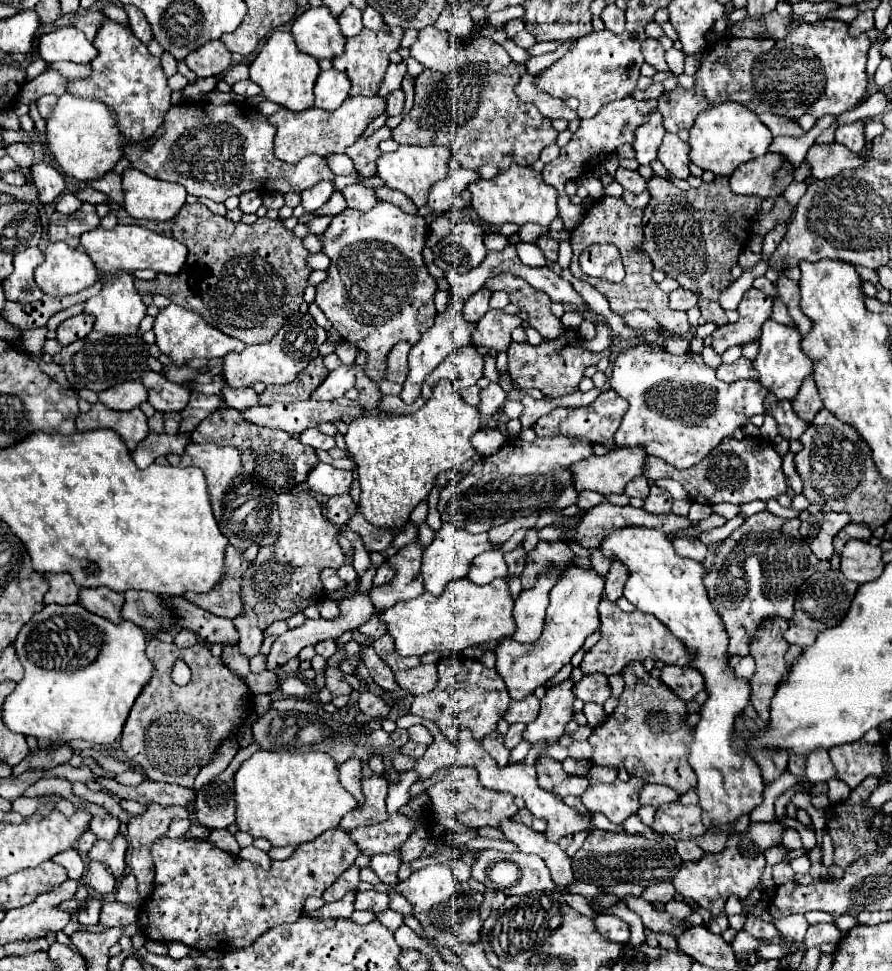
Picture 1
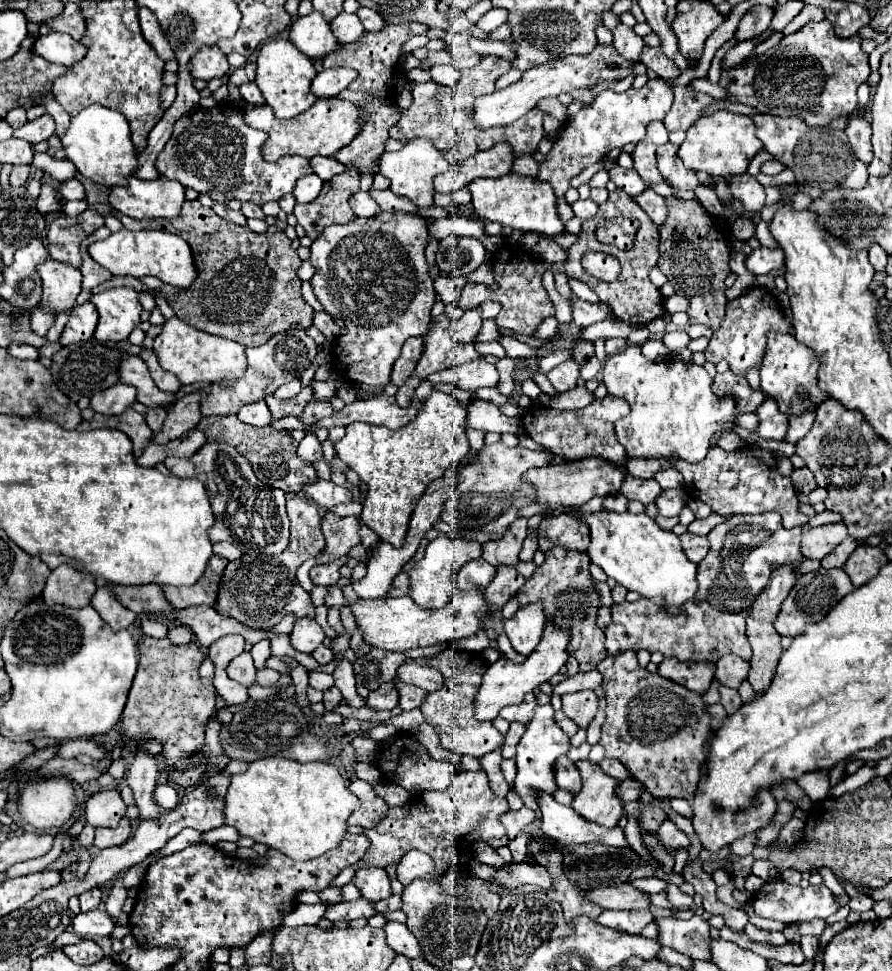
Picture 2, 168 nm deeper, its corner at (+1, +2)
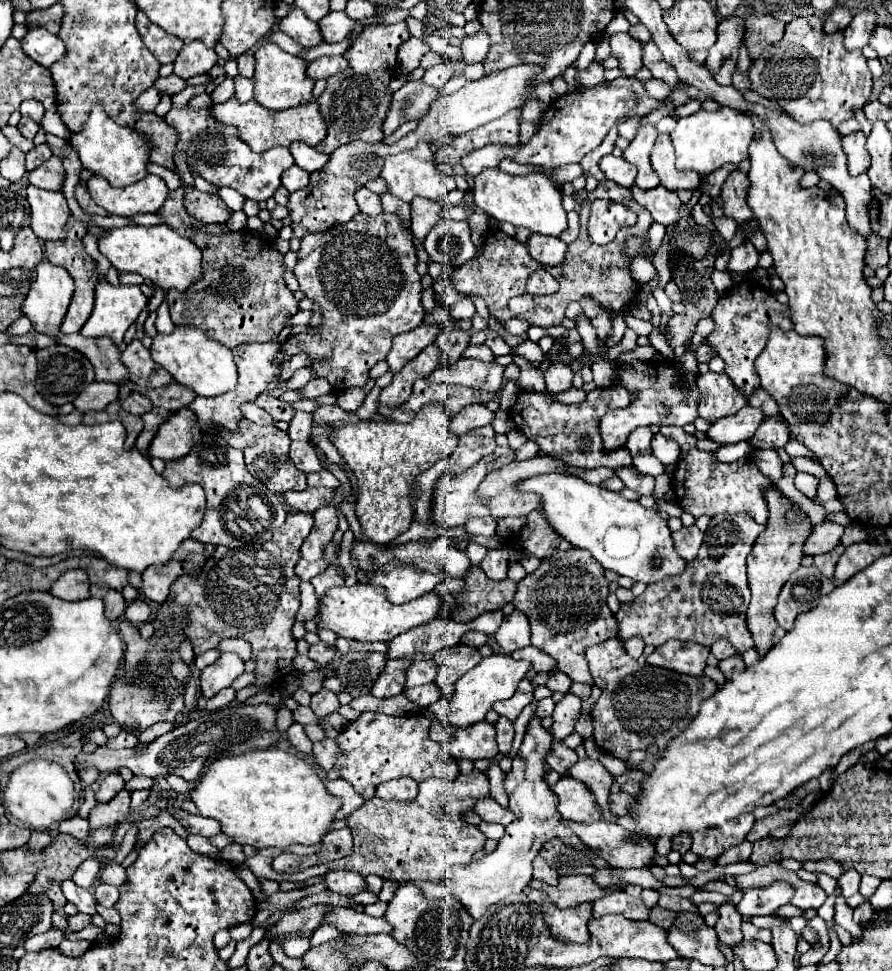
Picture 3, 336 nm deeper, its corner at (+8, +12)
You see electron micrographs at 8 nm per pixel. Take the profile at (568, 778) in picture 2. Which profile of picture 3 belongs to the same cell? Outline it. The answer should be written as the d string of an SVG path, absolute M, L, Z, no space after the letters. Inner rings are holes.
M553 743L551 745L551 753L545 757L547 759L547 765L557 771L559 775L565 775L567 769L579 759L575 749L569 749L565 743Z

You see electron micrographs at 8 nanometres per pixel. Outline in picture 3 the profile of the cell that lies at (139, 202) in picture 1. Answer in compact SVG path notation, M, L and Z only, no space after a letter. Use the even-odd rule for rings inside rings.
M91 175L87 179L87 191L93 201L103 207L109 215L133 217L139 213L157 213L167 199L165 181L157 175L147 175L143 181L131 187L115 189L103 177Z

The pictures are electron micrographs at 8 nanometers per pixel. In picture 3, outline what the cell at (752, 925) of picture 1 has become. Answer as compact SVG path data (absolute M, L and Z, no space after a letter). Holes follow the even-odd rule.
M743 921L743 939L745 939L745 941L771 943L771 931L769 931L769 929L759 929L759 927L751 925L749 921Z

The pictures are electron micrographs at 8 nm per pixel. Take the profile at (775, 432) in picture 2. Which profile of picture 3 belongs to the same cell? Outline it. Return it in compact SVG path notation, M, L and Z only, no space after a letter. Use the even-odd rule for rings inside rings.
M747 405L739 413L731 417L721 417L707 429L707 437L711 441L717 441L719 445L729 445L729 443L739 443L739 441L749 441L755 435L755 429L759 427L759 421L763 421L765 415Z

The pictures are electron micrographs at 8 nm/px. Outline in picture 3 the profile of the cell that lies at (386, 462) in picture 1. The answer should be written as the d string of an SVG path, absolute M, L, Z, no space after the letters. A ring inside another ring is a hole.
M431 403L425 405L411 423L375 423L375 421L361 421L357 425L345 425L343 429L335 429L331 433L331 443L341 453L343 461L351 467L359 481L359 497L355 505L355 515L361 523L361 531L367 539L379 545L391 543L395 537L405 533L413 523L413 485L415 477L429 469L437 459L447 457L457 447L457 437L449 433L449 415L445 405Z

